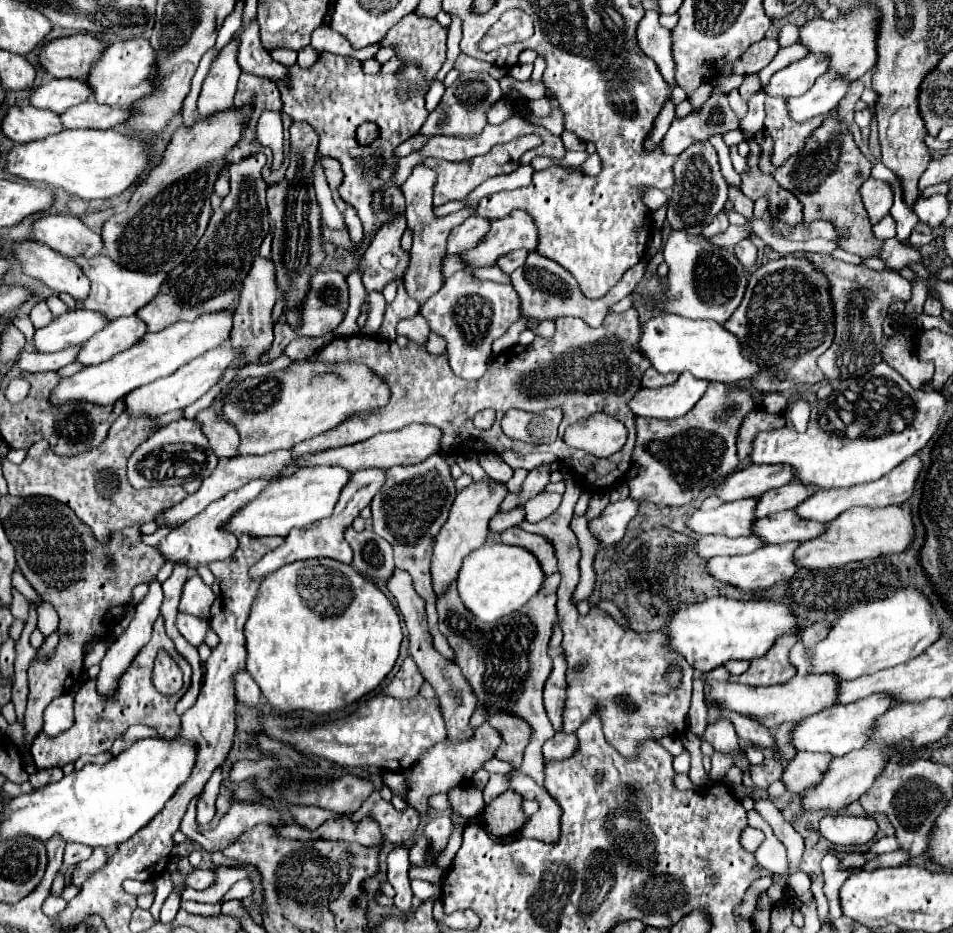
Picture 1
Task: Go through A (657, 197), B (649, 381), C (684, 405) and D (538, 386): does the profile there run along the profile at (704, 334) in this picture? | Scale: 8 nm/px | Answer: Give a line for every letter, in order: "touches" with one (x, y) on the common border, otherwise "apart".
A: apart
B: touches (662, 372)
C: touches (694, 376)
D: touches (641, 349)

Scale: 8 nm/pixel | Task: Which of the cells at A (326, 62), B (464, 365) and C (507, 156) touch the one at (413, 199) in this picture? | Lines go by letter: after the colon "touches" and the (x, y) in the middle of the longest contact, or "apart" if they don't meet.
A: touches (404, 200)
B: touches (433, 295)
C: touches (435, 179)

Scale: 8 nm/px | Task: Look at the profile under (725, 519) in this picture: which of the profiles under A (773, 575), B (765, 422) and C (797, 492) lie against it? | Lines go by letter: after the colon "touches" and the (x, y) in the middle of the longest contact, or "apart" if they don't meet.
A: apart
B: apart
C: touches (756, 507)

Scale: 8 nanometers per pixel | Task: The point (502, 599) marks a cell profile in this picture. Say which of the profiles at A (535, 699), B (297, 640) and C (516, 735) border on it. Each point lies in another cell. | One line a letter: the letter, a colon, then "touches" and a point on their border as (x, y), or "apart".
A: touches (501, 617)
B: apart
C: apart

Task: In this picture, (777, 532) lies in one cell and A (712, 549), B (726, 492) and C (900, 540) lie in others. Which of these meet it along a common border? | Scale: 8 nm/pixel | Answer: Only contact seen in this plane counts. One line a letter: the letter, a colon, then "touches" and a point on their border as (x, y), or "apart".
A: touches (760, 537)
B: apart
C: touches (819, 535)

